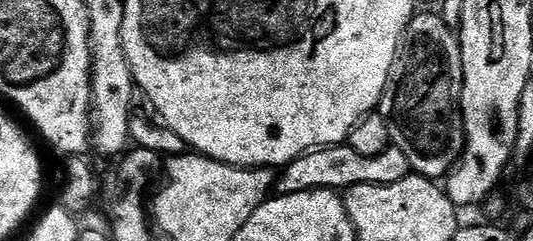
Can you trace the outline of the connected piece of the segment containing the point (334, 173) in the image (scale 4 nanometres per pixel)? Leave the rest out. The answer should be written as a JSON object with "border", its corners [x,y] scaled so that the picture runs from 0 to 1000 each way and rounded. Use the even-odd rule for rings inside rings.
{"border":[[[653,602],[629,610],[597,610],[591,627],[574,627],[570,643],[550,660],[525,697],[516,743],[520,809],[544,809],[563,793],[629,793],[645,797],[666,768],[741,768],[741,751],[756,751],[771,718],[764,647],[756,618],[730,606],[704,651],[681,651],[666,635]]]}

